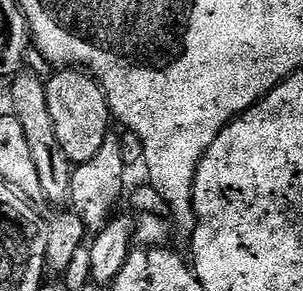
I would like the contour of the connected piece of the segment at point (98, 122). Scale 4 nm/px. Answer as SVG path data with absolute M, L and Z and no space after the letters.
M64 66L52 77L47 77L44 93L50 105L50 118L54 121L54 131L58 133L58 143L72 165L85 164L102 150L102 142L110 135L108 123L114 117L108 106L108 95L101 88L99 80L76 66Z

